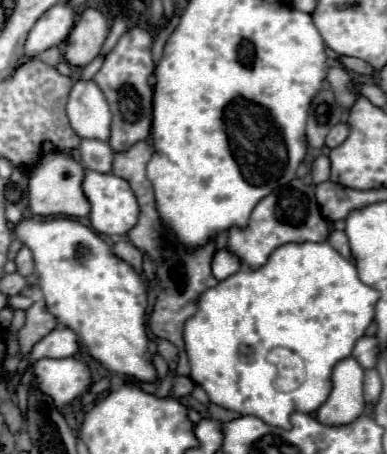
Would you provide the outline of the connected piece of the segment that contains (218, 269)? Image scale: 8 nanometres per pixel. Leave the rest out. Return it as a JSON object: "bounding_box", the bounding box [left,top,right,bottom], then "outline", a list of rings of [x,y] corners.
{"bounding_box":[212,249,240,281],"outline":[[[226,249],[218,251],[218,253],[214,255],[214,259],[212,259],[212,271],[214,271],[214,277],[216,277],[218,281],[234,275],[238,269],[240,269],[238,257],[234,257],[234,255],[232,255],[230,251],[226,251]]]}

